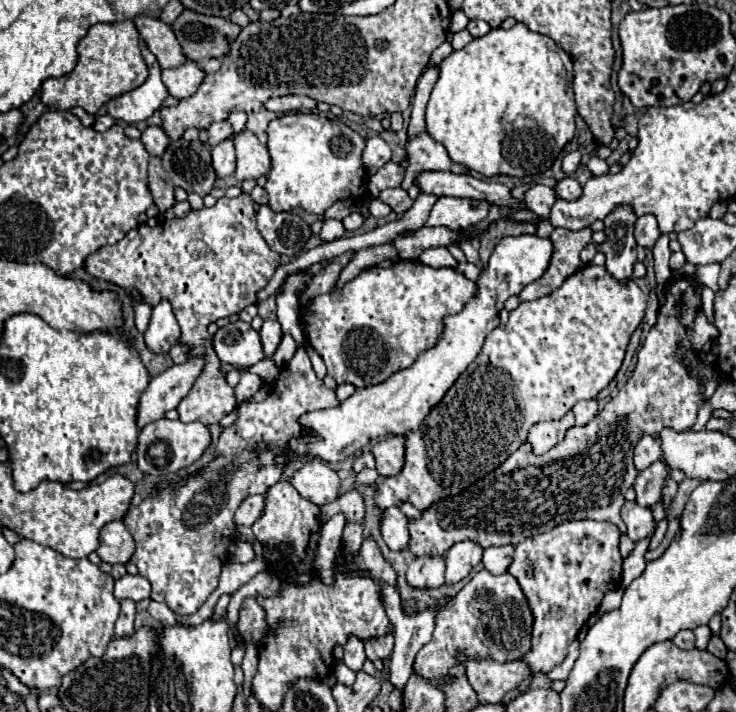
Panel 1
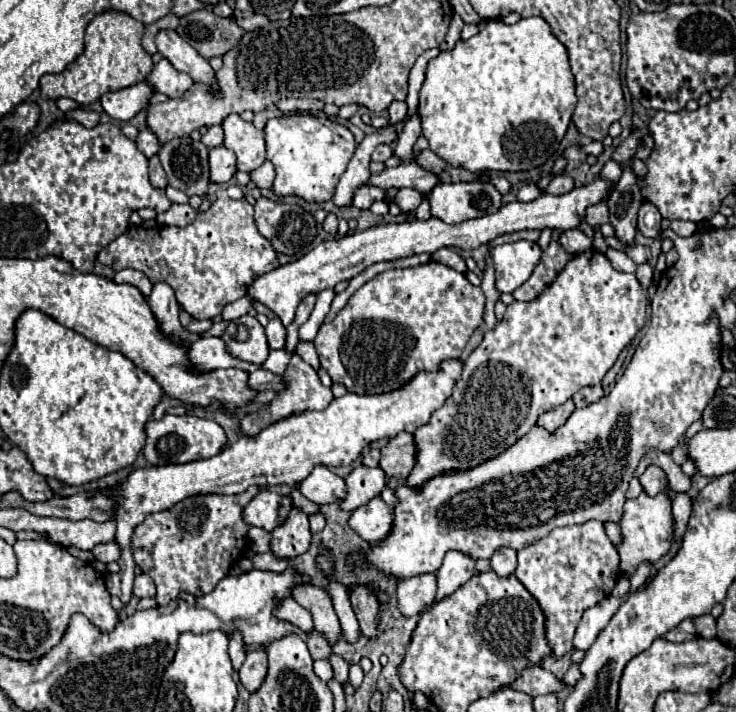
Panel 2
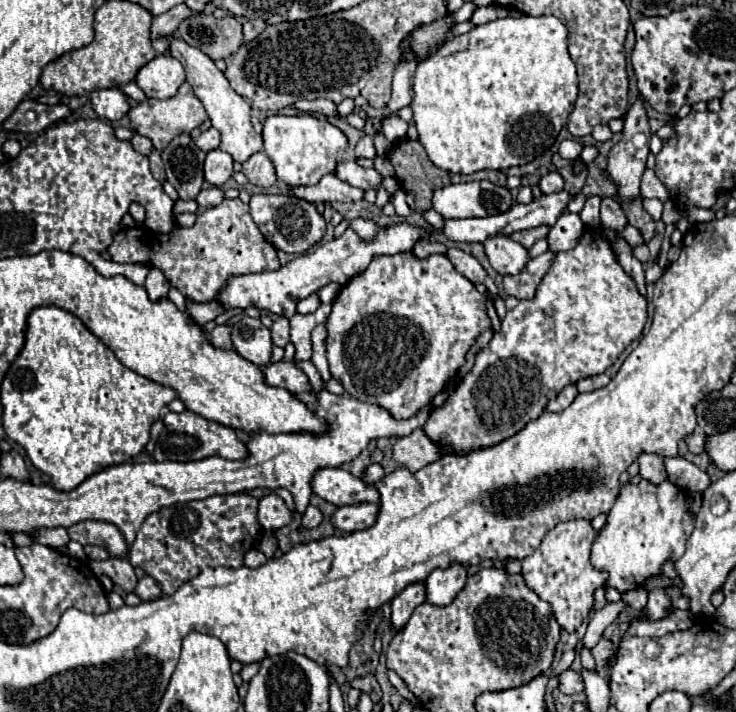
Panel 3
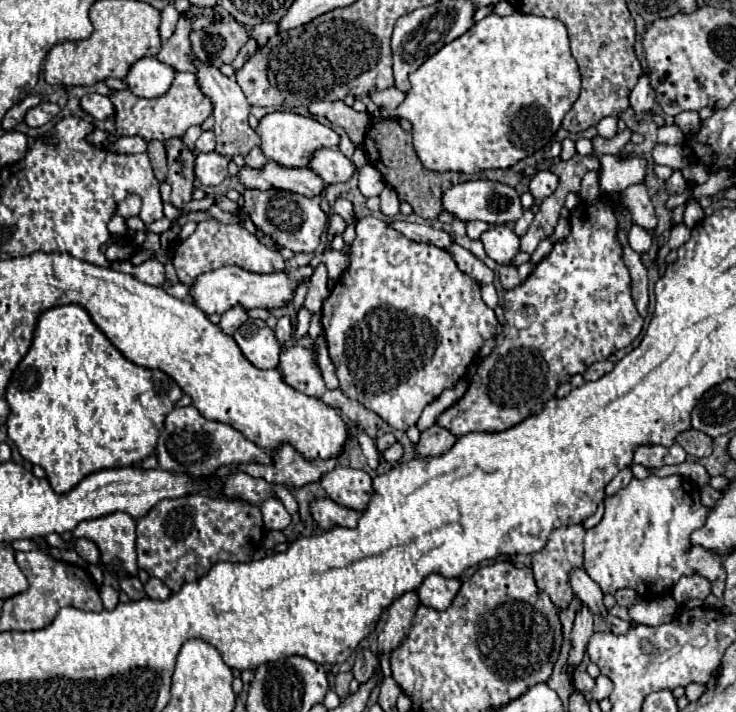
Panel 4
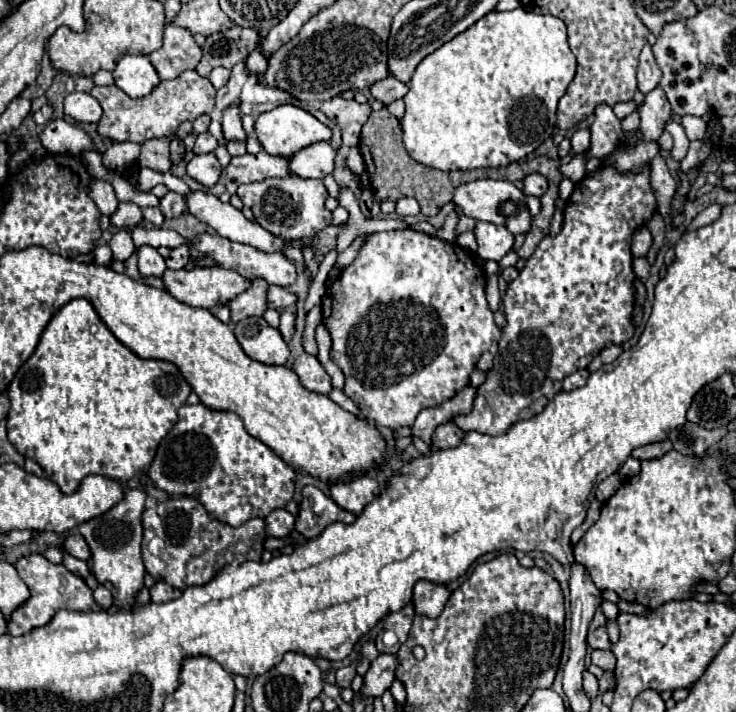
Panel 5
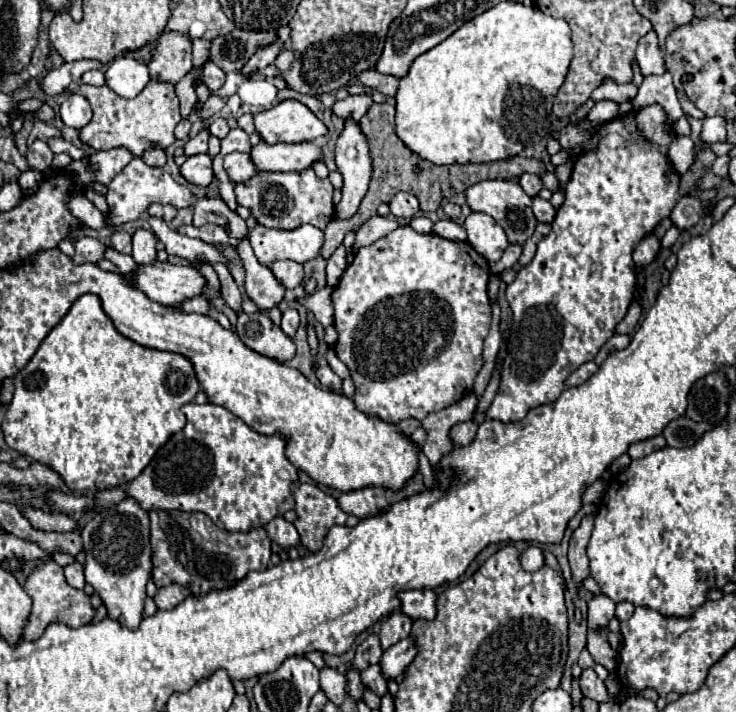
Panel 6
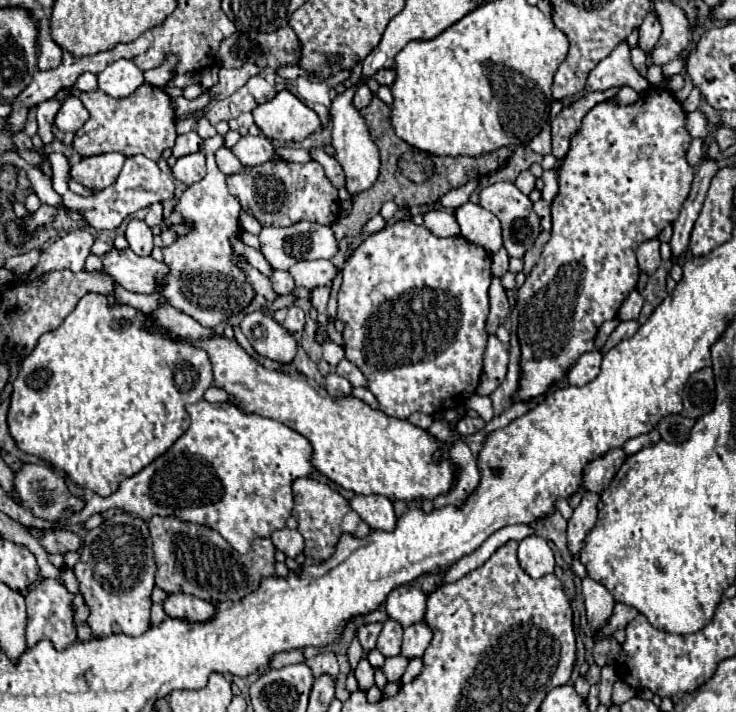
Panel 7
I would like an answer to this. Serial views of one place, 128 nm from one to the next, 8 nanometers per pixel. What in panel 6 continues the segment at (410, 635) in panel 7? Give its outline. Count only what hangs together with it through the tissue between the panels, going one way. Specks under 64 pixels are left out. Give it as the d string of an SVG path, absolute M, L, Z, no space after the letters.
M408 636L404 640L400 640L398 644L394 644L392 648L388 648L380 660L382 672L386 678L396 678L400 676L408 664L414 660L414 656L418 654L418 648L414 644L414 638Z

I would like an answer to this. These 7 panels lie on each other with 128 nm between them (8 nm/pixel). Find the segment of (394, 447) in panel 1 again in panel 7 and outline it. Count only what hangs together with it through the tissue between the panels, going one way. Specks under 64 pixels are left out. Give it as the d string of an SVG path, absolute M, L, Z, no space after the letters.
M464 416L464 418L460 418L460 420L458 420L456 430L458 430L460 434L476 434L484 424L486 424L486 422L484 422L480 416L478 416L478 418Z

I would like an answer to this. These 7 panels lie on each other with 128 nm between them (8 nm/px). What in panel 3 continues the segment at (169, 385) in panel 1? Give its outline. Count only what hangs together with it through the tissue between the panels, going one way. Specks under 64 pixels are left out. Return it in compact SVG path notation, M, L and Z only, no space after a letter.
M222 324L222 326L214 326L214 330L212 330L208 336L210 336L210 342L212 342L216 348L230 350L230 348L232 348L230 332L232 332L232 326L230 326L230 324Z

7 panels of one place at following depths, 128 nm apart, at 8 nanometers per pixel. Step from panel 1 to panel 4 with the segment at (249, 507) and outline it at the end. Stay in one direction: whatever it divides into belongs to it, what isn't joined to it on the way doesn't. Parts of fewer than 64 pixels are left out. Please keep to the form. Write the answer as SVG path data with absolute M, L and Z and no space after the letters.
M278 498L266 500L260 508L264 516L264 526L268 526L268 530L284 530L290 524L290 514Z

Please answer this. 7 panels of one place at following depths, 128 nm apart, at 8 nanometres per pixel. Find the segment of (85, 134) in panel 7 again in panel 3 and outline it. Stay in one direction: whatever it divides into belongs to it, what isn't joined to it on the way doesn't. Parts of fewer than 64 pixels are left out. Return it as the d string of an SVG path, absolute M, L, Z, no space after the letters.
M184 82L176 96L168 98L168 100L154 100L154 98L148 98L136 106L132 106L128 110L128 118L130 118L130 126L134 132L138 132L140 136L146 136L152 140L154 148L156 150L164 150L172 138L176 138L178 134L182 132L192 132L194 128L198 128L208 116L206 116L206 110L202 106L202 102L194 96L192 92L192 86L188 82Z

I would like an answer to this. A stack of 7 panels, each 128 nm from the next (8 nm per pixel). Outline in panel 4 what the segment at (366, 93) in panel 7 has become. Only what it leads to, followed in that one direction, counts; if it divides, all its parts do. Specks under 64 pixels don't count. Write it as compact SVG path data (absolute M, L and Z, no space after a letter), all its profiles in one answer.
M342 100L336 102L312 102L310 112L316 116L326 116L332 124L338 124L346 130L354 146L364 142L364 132L368 124L368 112L356 112L354 108L346 106Z

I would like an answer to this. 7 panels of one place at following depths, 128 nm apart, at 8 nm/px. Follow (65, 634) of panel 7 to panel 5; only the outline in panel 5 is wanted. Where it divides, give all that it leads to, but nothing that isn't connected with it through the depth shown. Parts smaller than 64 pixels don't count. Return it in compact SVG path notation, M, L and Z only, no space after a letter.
M32 554L32 556L22 556L16 562L16 570L24 584L30 588L30 600L22 604L14 614L8 624L8 632L12 636L24 636L32 632L34 628L40 628L52 620L52 616L66 608L66 610L76 610L76 612L96 612L98 604L92 598L92 590L86 586L86 582L74 574L70 574L62 564L52 564L48 562L42 554Z

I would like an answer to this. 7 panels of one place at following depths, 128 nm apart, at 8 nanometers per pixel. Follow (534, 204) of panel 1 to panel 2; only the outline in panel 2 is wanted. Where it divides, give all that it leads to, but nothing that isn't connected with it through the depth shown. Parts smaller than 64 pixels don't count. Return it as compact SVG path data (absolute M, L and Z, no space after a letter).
M524 184L520 190L518 190L518 200L520 202L532 202L536 200L536 196L540 196L542 192L536 188L536 184Z

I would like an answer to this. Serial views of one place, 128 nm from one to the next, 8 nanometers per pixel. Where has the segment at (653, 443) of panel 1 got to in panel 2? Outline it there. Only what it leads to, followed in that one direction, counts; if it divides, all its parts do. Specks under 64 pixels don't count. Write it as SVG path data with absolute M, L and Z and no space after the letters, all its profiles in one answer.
M656 450L648 452L648 456L642 458L642 462L638 464L638 468L634 470L634 476L642 476L642 472L644 472L644 468L646 468L648 464L656 464L656 466L660 466L660 468L666 472L666 476L668 476L668 480L670 480L670 488L672 488L674 492L688 492L688 490L692 488L692 478L686 476L686 474L682 472L682 468L680 468L668 454L656 452Z

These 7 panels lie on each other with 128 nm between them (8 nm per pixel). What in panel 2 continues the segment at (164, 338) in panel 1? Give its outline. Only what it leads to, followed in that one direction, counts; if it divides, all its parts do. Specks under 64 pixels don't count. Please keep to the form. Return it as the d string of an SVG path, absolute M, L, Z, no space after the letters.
M156 282L152 288L152 294L148 296L148 304L160 322L160 330L164 334L172 334L174 338L192 344L192 340L198 340L198 334L190 334L188 330L182 328L178 320L178 302L174 298L172 288L166 282Z

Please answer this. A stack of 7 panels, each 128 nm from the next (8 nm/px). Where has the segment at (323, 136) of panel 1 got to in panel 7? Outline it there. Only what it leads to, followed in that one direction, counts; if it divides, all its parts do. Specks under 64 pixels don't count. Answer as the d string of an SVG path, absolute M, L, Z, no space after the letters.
M280 90L272 100L258 104L252 114L262 134L282 144L304 140L322 126L316 112L288 90Z

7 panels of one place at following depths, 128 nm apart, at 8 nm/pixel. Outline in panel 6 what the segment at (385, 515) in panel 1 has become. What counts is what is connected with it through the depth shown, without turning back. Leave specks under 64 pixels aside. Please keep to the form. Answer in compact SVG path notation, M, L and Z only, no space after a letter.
M298 484L294 490L294 500L296 500L296 530L300 534L302 544L310 552L318 552L322 548L322 542L326 538L326 532L336 526L356 526L360 520L352 514L346 514L340 506L338 500L332 498L330 494L322 492L314 484Z

